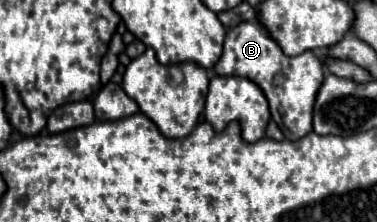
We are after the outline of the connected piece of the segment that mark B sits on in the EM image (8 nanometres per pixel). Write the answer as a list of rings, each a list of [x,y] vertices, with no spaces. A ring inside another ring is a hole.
[[[246,21],[228,29],[224,53],[214,65],[214,73],[224,77],[240,75],[258,83],[268,97],[272,117],[280,123],[282,129],[288,129],[292,133],[292,141],[298,141],[312,131],[312,109],[316,93],[324,81],[322,63],[312,51],[288,57],[282,53],[280,45],[270,37],[260,21]]]

